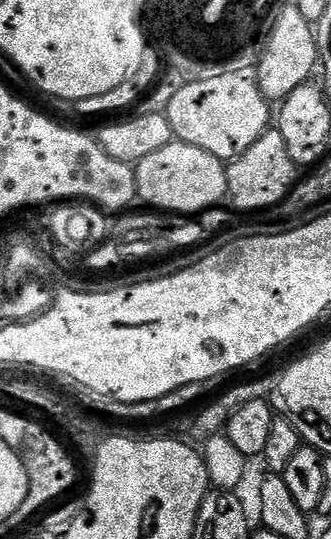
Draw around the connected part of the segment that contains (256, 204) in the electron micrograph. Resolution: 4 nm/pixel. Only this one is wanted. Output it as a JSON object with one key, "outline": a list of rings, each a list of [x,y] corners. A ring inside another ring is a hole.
{"outline":[[[268,130],[244,154],[226,164],[226,191],[231,200],[242,212],[253,208],[270,208],[273,204],[281,205],[291,188],[295,187],[294,171],[296,165],[284,146],[284,138],[276,130]]]}

